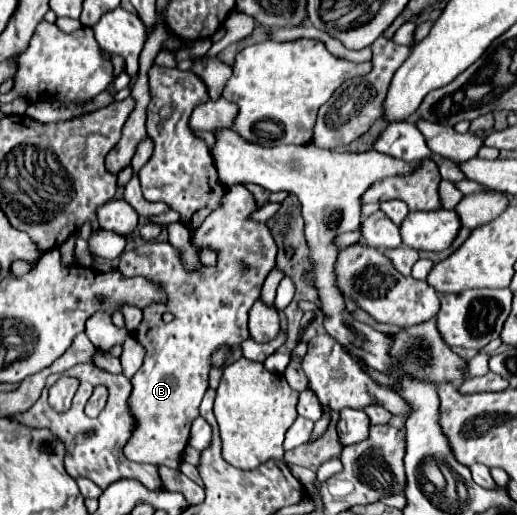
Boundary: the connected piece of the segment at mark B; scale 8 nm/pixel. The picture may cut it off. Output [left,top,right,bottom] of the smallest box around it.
[118,186,276,468]

